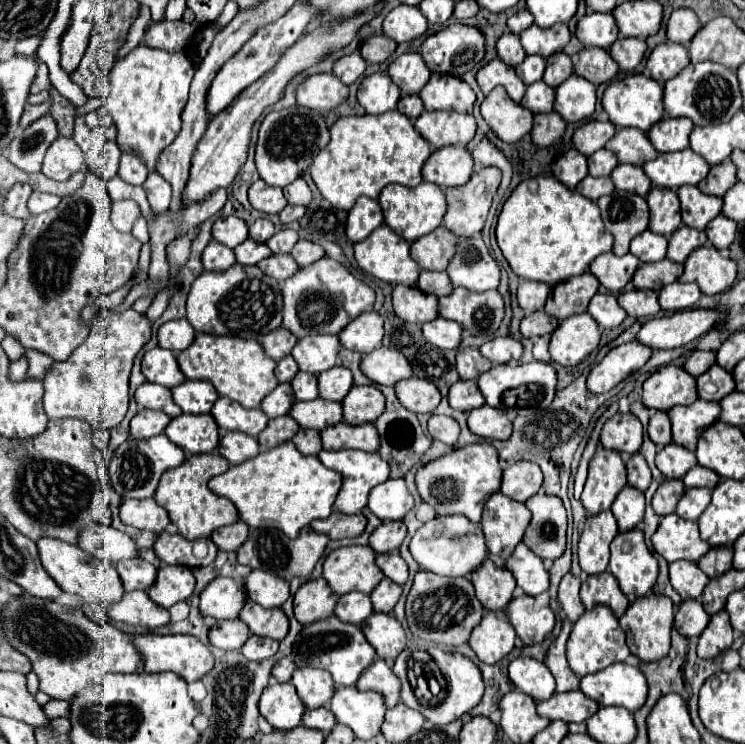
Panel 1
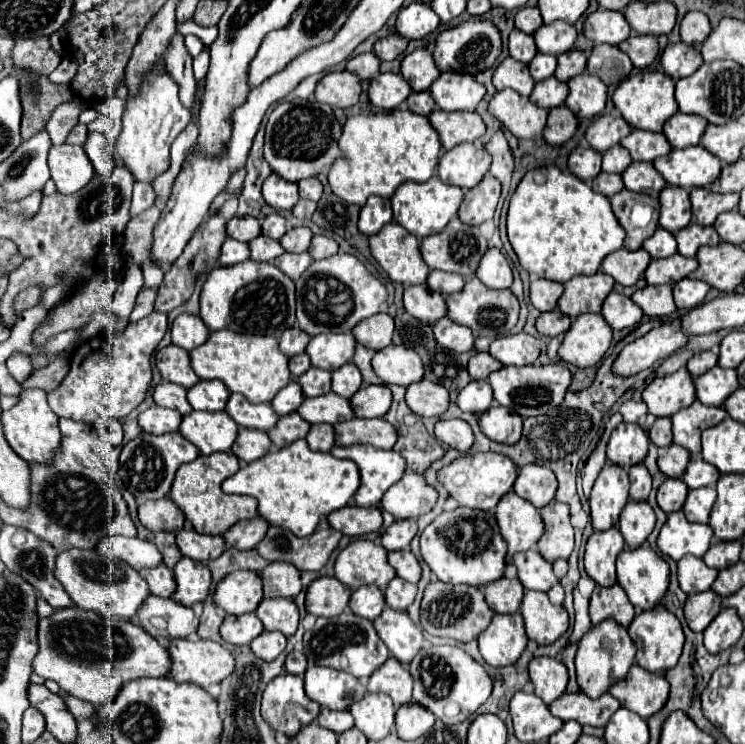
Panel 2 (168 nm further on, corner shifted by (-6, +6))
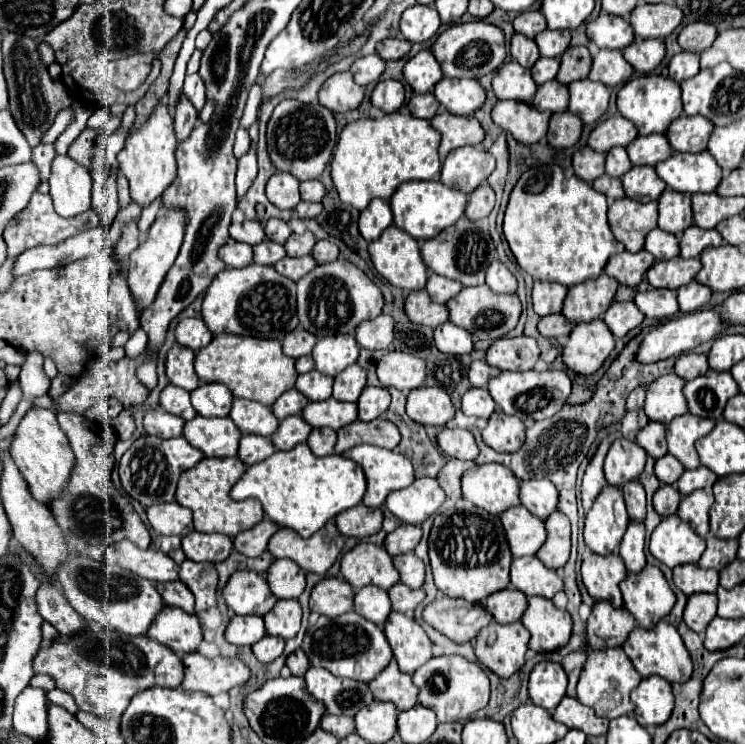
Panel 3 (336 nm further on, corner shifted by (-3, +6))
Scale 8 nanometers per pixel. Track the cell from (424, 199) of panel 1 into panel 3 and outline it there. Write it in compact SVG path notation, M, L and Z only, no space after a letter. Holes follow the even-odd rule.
M425 180L425 182L405 182L401 184L395 194L391 196L391 210L393 210L393 224L407 234L411 234L415 240L429 240L437 236L443 228L457 222L457 218L465 212L467 194L443 186L439 180Z

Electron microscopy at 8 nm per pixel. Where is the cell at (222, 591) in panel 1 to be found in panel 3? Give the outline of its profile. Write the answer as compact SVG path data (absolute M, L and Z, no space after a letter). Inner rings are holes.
M237 570L231 574L223 588L225 604L235 614L257 614L265 616L277 598L271 594L265 574L253 570Z

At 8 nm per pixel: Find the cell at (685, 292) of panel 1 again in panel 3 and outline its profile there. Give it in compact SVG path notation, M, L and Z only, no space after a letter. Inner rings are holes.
M689 282L687 286L681 286L677 290L677 300L679 300L679 310L683 314L687 312L695 312L699 310L701 306L705 306L711 298L711 290L699 282Z

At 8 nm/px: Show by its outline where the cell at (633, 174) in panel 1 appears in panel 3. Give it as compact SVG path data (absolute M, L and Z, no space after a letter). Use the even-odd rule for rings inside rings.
M633 166L627 174L623 174L621 182L625 194L637 200L657 200L667 188L653 166Z

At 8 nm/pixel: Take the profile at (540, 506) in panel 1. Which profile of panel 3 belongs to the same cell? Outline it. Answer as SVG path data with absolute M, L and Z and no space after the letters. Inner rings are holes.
M555 512L545 520L545 528L547 528L547 540L539 548L537 556L551 570L563 568L569 560L569 548L571 548L569 518L561 512Z

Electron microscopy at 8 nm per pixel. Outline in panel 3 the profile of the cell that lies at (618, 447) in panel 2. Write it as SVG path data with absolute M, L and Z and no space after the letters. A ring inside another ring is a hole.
M627 438L613 440L605 458L605 478L613 486L623 486L629 480L639 478L645 468L647 452Z

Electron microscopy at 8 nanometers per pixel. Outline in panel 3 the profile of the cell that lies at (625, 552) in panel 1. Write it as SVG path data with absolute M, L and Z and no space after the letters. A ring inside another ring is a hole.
M645 566L641 572L629 572L619 586L627 610L643 628L653 628L675 604L675 594L657 566Z

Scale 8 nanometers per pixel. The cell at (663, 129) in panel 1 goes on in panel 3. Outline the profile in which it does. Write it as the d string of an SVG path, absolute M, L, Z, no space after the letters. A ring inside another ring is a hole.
M679 116L665 136L675 152L703 152L713 132L713 124L703 116Z

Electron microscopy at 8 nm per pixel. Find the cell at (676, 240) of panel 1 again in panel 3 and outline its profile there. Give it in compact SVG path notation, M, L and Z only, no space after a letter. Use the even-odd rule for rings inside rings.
M689 226L681 236L681 256L683 258L697 258L703 248L709 246L721 246L723 238L717 234L717 230L703 230L699 226Z

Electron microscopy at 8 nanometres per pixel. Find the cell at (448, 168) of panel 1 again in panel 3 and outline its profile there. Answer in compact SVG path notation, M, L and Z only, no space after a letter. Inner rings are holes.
M461 146L445 158L439 180L445 186L469 194L493 172L493 168L495 158L487 150L477 146Z

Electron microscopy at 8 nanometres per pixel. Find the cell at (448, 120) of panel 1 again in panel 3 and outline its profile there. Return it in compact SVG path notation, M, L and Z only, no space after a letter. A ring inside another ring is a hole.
M443 108L439 110L439 114L435 114L435 118L431 118L431 126L441 132L439 154L443 158L459 146L479 146L485 136L475 116L455 116Z

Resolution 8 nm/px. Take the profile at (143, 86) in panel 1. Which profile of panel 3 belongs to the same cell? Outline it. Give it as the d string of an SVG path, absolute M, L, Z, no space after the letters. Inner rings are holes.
M161 102L159 106L155 106L155 112L149 114L147 122L143 122L137 130L133 130L127 136L123 150L117 154L119 170L129 180L131 198L137 204L147 206L157 196L161 196L165 192L165 188L173 182L173 178L177 174L175 148L177 148L177 138L175 138L173 116L171 116L171 110L167 108L167 104Z

